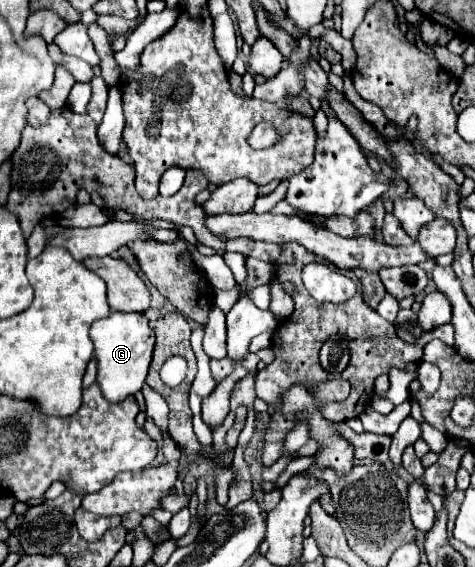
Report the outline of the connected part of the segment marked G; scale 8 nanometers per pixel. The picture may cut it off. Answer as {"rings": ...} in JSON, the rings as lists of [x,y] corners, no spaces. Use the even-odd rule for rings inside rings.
{"rings":[[[113,312],[107,318],[93,322],[91,340],[95,344],[97,386],[101,388],[103,398],[109,402],[121,402],[139,392],[145,384],[155,346],[155,334],[149,328],[147,318],[139,312]]]}

